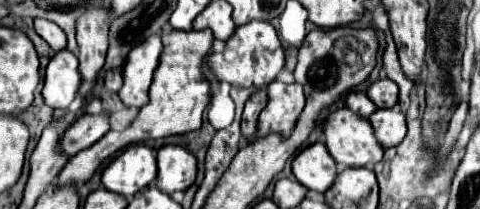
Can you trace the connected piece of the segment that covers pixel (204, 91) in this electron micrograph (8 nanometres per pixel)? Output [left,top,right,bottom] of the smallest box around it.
[59,29,213,183]

